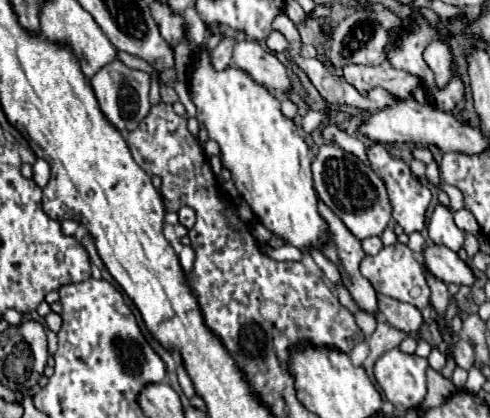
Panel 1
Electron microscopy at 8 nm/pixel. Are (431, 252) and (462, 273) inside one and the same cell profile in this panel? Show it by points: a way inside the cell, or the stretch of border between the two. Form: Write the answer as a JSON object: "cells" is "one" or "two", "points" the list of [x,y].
{"cells":"one","points":[[435,261],[454,276]]}

